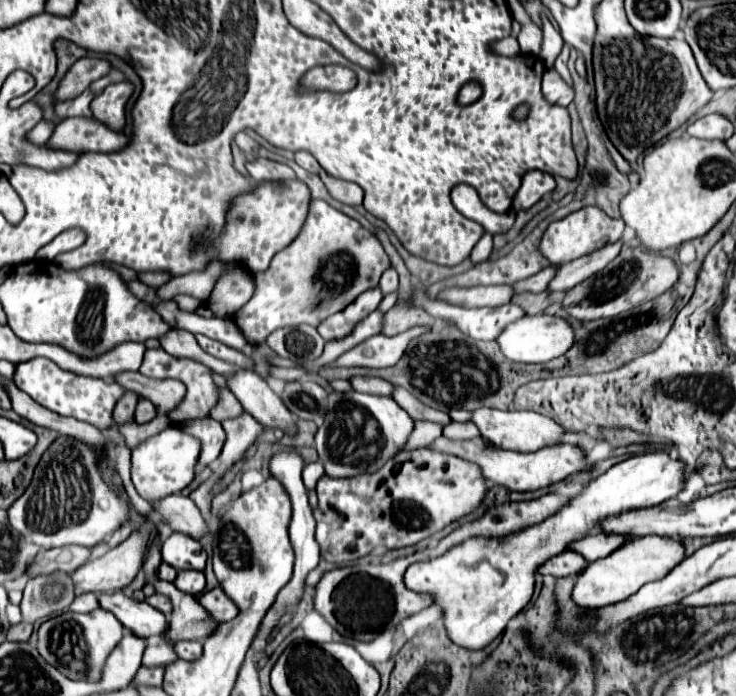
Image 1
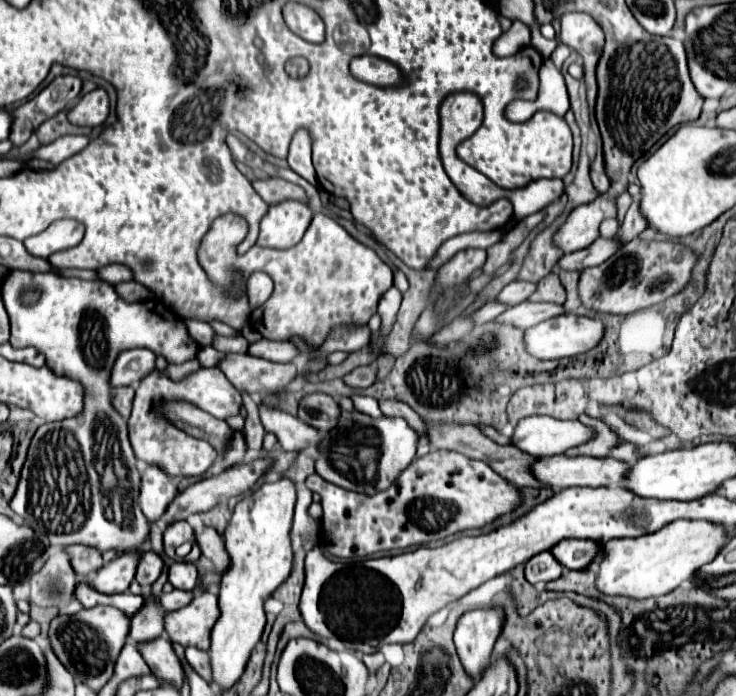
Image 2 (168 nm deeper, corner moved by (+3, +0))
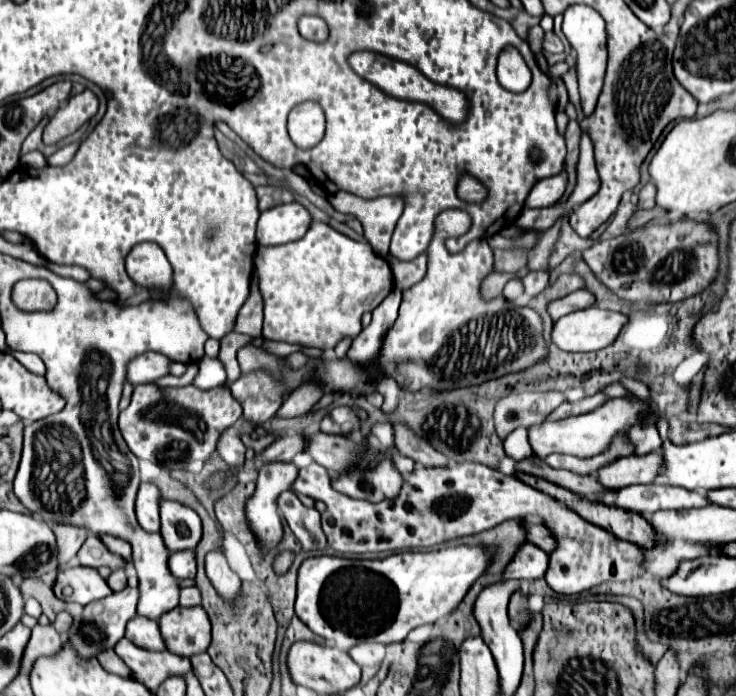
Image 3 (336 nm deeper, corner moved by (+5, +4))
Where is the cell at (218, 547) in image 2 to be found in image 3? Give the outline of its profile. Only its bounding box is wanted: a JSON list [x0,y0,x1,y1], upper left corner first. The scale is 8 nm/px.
[206,553,242,599]

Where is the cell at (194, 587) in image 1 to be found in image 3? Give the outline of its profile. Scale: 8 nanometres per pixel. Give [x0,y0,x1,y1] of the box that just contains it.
[170,551,196,579]

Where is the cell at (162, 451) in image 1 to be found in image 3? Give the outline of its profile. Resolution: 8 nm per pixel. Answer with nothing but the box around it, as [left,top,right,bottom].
[136,483,160,533]

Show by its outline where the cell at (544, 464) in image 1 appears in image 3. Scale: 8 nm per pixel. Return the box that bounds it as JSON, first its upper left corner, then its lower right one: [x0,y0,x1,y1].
[598,453,664,489]

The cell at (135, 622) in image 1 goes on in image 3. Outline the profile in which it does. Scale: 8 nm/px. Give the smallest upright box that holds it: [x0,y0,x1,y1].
[54,567,112,605]

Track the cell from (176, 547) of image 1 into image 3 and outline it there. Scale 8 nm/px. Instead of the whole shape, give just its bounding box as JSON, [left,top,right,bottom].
[160,499,202,551]

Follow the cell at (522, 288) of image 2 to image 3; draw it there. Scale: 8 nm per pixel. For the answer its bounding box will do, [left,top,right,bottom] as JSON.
[522,271,550,297]

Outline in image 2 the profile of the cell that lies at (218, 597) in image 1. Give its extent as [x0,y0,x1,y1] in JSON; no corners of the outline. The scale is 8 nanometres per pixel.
[164,591,220,649]

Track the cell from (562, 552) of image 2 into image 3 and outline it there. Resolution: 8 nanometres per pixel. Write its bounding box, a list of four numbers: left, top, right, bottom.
[524,523,554,553]

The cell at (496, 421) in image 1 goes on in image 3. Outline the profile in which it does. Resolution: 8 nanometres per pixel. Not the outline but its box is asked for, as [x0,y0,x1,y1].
[530,395,658,459]

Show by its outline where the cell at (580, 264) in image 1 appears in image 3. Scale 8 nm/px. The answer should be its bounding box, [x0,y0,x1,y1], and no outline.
[638,181,656,209]

